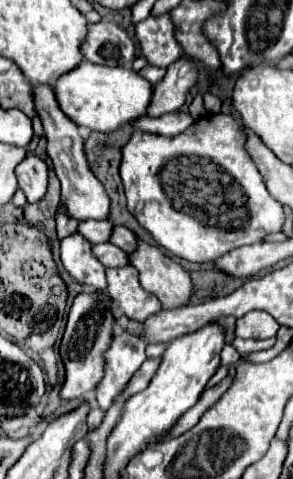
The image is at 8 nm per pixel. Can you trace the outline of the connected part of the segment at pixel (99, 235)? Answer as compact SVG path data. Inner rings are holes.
M90 219L90 221L82 221L78 225L78 229L92 243L108 243L110 235L112 235L112 229L114 229L114 223L112 221L94 221L94 219Z

